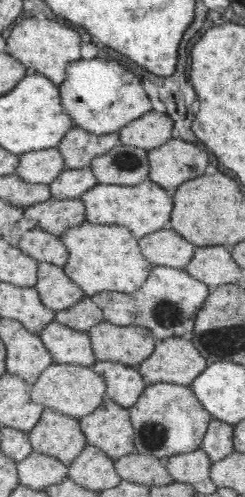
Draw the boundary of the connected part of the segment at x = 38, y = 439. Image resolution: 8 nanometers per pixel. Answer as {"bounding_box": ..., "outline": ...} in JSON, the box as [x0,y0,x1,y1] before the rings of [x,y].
{"bounding_box":[27,407,87,466],"outline":[[[48,407],[27,435],[34,452],[56,457],[67,466],[87,445],[77,419]]]}

